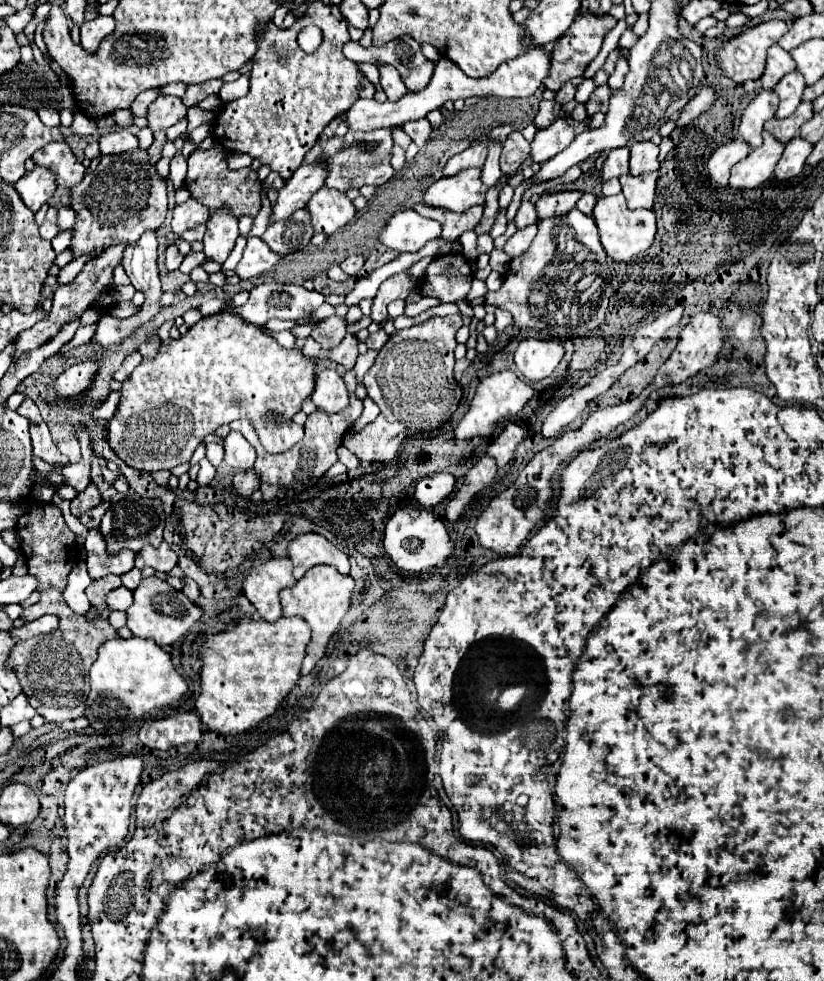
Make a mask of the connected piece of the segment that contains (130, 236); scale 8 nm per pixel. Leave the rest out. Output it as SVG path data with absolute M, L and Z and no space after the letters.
M140 147L132 153L102 155L98 167L86 171L86 177L70 191L68 207L76 213L70 243L72 259L82 255L96 257L110 245L136 243L144 231L158 229L164 223L168 211L166 181L156 173L156 165L150 163L148 153Z

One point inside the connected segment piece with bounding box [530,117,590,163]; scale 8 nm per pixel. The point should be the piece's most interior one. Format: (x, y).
(548, 142)

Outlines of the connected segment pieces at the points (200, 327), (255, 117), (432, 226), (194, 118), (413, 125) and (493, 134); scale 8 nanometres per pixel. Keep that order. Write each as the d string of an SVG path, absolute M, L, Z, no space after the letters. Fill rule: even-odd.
M220 311L220 313L216 313L216 315L210 315L210 317L200 319L194 327L188 329L186 335L182 335L182 337L178 337L178 339L170 339L168 343L160 343L156 357L144 357L142 363L130 373L130 377L122 383L120 401L118 401L116 413L114 413L112 419L108 421L108 445L110 445L112 451L114 451L126 465L130 465L132 469L146 471L146 473L154 473L154 471L160 471L160 469L174 469L176 465L190 461L194 449L202 443L202 439L204 439L208 433L214 433L220 425L232 423L232 421L236 421L236 419L248 419L248 421L252 421L252 425L256 427L256 433L258 433L258 437L260 437L260 441L266 441L266 451L268 451L268 453L282 453L282 451L288 451L290 447L294 447L294 445L304 437L304 427L298 425L298 423L294 423L292 417L300 411L300 403L302 403L306 397L310 397L312 391L314 391L314 359L306 359L306 357L302 355L302 351L284 349L282 345L276 343L276 339L264 335L256 325L252 325L252 323L236 317L234 313ZM266 415L280 415L280 421L266 421Z
M314 1L306 13L306 17L298 19L290 29L278 29L274 23L266 25L266 31L260 33L258 39L258 51L252 59L252 71L250 71L250 91L246 97L226 103L222 115L218 117L218 123L214 127L214 141L226 147L228 151L242 151L256 159L260 159L264 165L268 165L272 171L278 171L282 179L288 181L288 177L302 165L302 159L306 151L314 147L318 141L322 129L338 115L346 113L350 105L358 99L356 85L364 79L364 75L358 71L358 65L354 61L348 61L342 55L344 43L350 41L348 25L344 17L340 15L340 9L336 5L326 7L322 1ZM306 25L318 25L324 31L324 41L320 49L314 55L306 55L298 43L296 35Z
M412 209L398 211L382 229L378 241L398 253L416 253L430 239L440 237L442 227L438 221L426 219Z
M190 107L190 109L188 109L188 129L186 129L184 137L190 137L192 129L196 129L196 127L202 125L202 123L208 123L210 119L214 119L214 113L212 113L212 111L202 111L202 109L198 109L198 107Z
M426 119L408 121L406 125L402 125L402 129L408 133L408 137L410 137L418 147L426 145L426 141L428 141L428 137L430 137L430 133L432 133L432 127L430 127L430 123L428 123Z
M499 125L496 129L492 129L489 132L488 137L497 140L501 145L503 145L504 141L506 141L508 135L510 135L512 131L516 131L514 125Z

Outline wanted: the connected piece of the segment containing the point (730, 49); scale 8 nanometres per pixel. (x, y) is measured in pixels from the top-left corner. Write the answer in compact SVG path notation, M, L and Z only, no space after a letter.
M766 21L766 23L758 23L738 35L734 35L732 39L728 39L726 43L722 43L716 53L716 65L720 67L722 75L726 75L728 79L732 79L734 83L744 83L748 79L760 79L764 73L764 65L766 65L766 49L770 45L774 45L784 33L788 31L784 21Z

